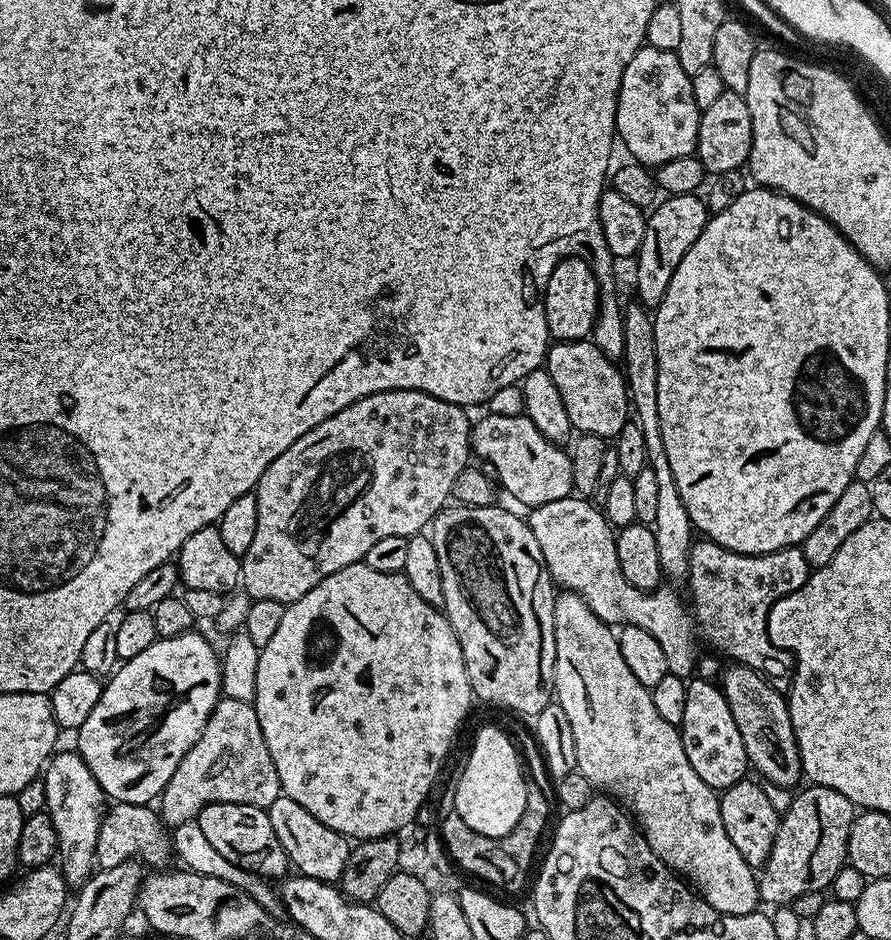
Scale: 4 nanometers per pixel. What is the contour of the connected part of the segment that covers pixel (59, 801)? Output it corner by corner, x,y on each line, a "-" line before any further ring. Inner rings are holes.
74,750
55,753
45,765
46,811
54,822
58,869
72,890
78,890
92,875
96,866
96,848
101,818
106,811
106,797
97,779

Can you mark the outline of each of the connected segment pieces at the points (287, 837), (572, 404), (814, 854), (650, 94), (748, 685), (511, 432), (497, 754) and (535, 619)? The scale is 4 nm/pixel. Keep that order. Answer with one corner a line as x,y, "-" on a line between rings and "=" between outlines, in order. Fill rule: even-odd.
283,794
274,798
266,811
270,826
274,826
274,834
278,834
278,842
282,842
282,850
286,850
289,865
299,875
325,882
339,881
350,851
349,837
338,834
338,830
330,830
330,826
322,826
322,822
318,822
314,814
302,810
302,806
294,802
294,798
=
591,339
561,340
553,343
548,349
546,367
550,378
554,378
554,386
558,386
558,394
562,394
562,403
566,405
566,414
570,414
570,422
577,433
589,432
595,436
615,438
622,426
630,422
630,401
628,399
628,383
624,380
623,371
617,361
612,360
=
812,784
807,787
801,787
795,793
797,796
789,802
788,809
783,809
778,834
774,838
774,846
770,850
770,858
764,863
763,869
759,873
760,898
765,905
768,903
788,906
802,894
831,889
838,870
846,867
848,839
852,824
857,818
858,809
850,802
850,798
846,798
846,794
838,794
838,790
830,790
821,784
=
642,47
622,74
616,103
616,135
635,163
655,170
674,158
693,155
702,109
694,98
692,77
682,70
675,52
=
737,663
728,667
722,672
722,691
730,706
730,714
734,714
734,726
738,726
738,734
742,734
742,746
746,746
749,765
757,768
769,785
795,789
802,780
802,762
787,699
781,693
779,696
771,688
773,685
753,668
=
484,414
480,421
472,424
470,448
485,460
483,463
494,473
499,487
503,491
505,488
518,503
525,504
525,509
531,510
573,495
568,452
546,439
529,416
=
480,728
472,740
472,749
468,752
468,761
456,780
456,804
454,810
478,834
487,836
505,836
514,830
514,826
522,818
526,810
529,781
524,780
524,768
520,765
520,756
512,745
512,740
500,728
=
448,506
433,518
430,535
434,542
434,550
438,550
438,566
442,569
442,594
444,607
450,626
458,638
458,646
462,646
462,658
466,662
466,674
470,678
470,686
477,701
485,700
488,704
497,704
500,708
509,708
512,712
521,712
528,718
534,718
546,705
553,703
554,685
556,683
556,647
554,646
554,602
558,592
554,587
552,575
548,573
546,562
542,558
542,549
538,547
538,538
530,530
527,519
523,515
515,516
501,506

